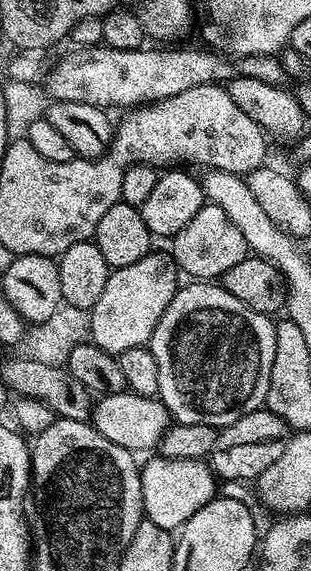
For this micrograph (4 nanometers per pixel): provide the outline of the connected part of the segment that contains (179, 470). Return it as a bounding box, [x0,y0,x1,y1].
[140,459,218,530]

